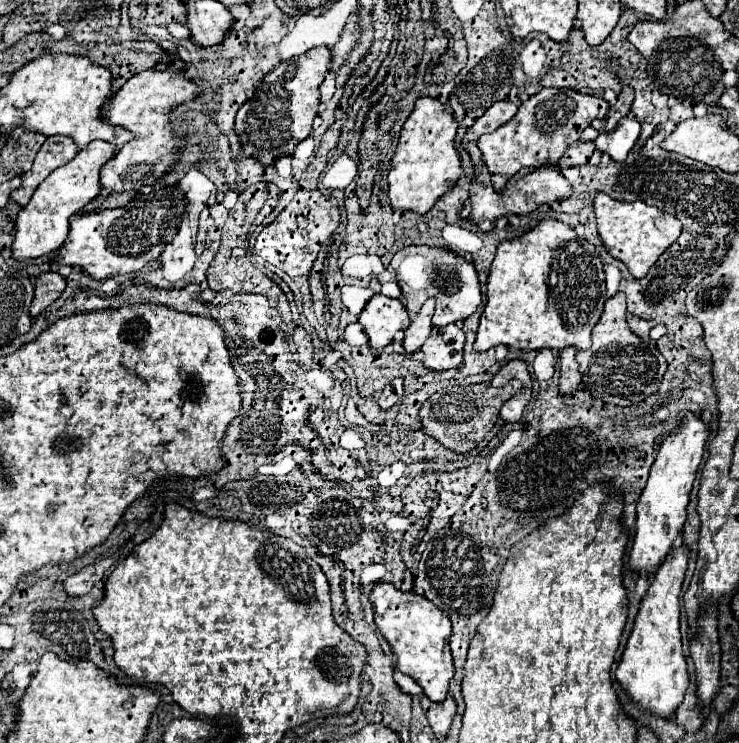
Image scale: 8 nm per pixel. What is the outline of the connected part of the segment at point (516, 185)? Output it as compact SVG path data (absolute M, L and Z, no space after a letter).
M540 167L540 169L522 169L516 173L504 187L504 191L496 193L492 185L482 185L476 181L480 187L478 191L470 191L470 205L472 205L472 221L482 229L490 231L496 225L496 219L504 215L528 215L542 203L550 203L556 199L566 199L572 193L570 183L564 179L564 175L556 167Z

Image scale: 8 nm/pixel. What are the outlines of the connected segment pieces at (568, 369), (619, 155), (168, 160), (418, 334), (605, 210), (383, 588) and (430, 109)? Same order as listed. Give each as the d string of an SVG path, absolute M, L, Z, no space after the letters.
M566 347L560 351L560 391L572 393L580 387L580 381L582 381L582 375L578 371L576 349Z
M624 117L614 131L600 133L594 143L596 143L598 151L608 153L614 161L622 163L622 161L626 161L626 155L634 147L638 135L640 135L640 123L634 117L632 119Z
M168 67L164 71L158 71L158 69L146 69L146 71L140 71L138 75L134 75L132 79L126 81L126 85L104 105L104 117L110 125L122 125L126 127L128 131L134 133L134 139L128 141L128 145L124 149L120 149L100 171L100 181L102 181L102 187L110 193L114 191L138 191L140 187L144 185L150 185L154 181L158 181L162 175L166 175L168 171L174 169L174 165L178 163L178 157L180 157L180 149L182 149L182 141L174 135L172 131L172 125L170 125L170 111L176 109L178 105L182 103L188 103L196 97L200 97L202 89L184 77L184 71L178 71L174 67Z
M428 299L428 301L422 305L420 313L412 319L412 323L410 323L410 327L406 329L406 333L404 333L402 347L404 347L406 353L418 351L418 349L424 345L424 341L428 339L428 335L430 335L430 331L432 331L432 323L430 323L432 313L434 313L434 301Z
M596 193L594 213L596 213L600 239L606 245L608 253L614 259L622 261L636 279L642 279L648 273L648 269L654 265L654 261L660 257L660 253L664 253L664 249L670 247L676 241L676 237L680 237L682 225L676 217L664 213L658 207L650 207L642 201L626 203L626 201L616 201L606 193Z
M378 583L370 593L370 601L374 605L376 627L392 645L392 651L398 657L396 667L404 675L410 675L424 689L424 695L430 701L444 701L448 695L448 681L454 675L452 655L448 647L452 633L448 615L432 601L414 595L412 591L404 593L390 583Z
M422 97L416 101L414 111L402 127L400 141L388 173L388 199L394 209L428 213L436 199L456 185L462 175L460 157L454 149L456 129L456 119L438 99Z

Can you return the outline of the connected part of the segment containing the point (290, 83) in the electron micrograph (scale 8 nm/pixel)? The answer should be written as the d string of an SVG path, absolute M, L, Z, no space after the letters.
M314 47L298 57L282 61L260 81L254 97L246 101L236 115L236 131L244 155L256 157L262 165L272 165L278 157L294 153L296 145L312 131L312 121L318 115L320 105L318 87L328 73L330 59L332 55L328 47Z

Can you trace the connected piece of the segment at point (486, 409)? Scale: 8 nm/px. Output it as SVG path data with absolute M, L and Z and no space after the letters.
M512 381L504 389L496 389L492 385L480 383L480 385L468 385L468 387L458 387L450 385L446 389L436 391L428 401L424 401L420 409L420 419L422 427L426 433L430 433L436 441L440 441L444 447L456 451L456 453L466 453L472 451L484 437L486 433L494 427L498 419L500 407L518 391L522 391L520 381Z

